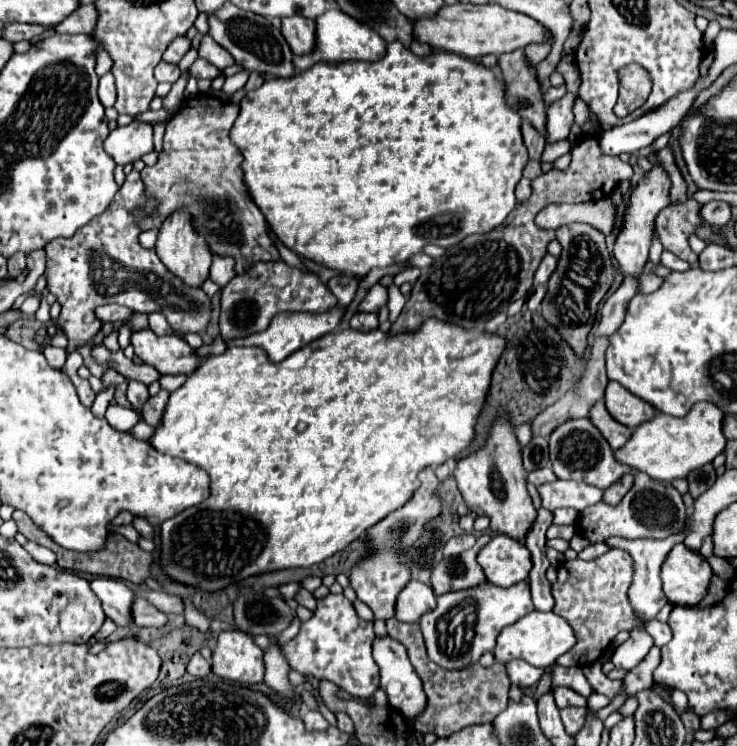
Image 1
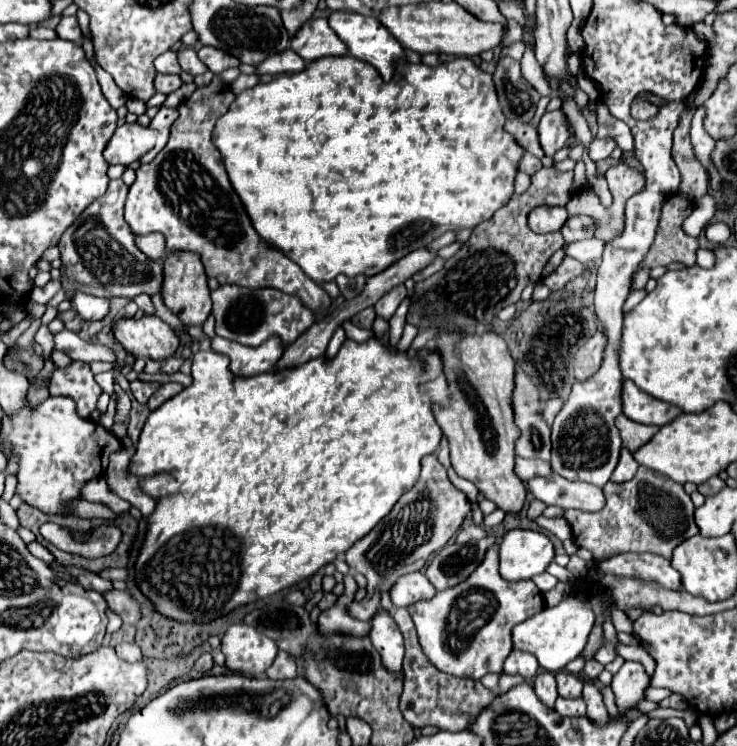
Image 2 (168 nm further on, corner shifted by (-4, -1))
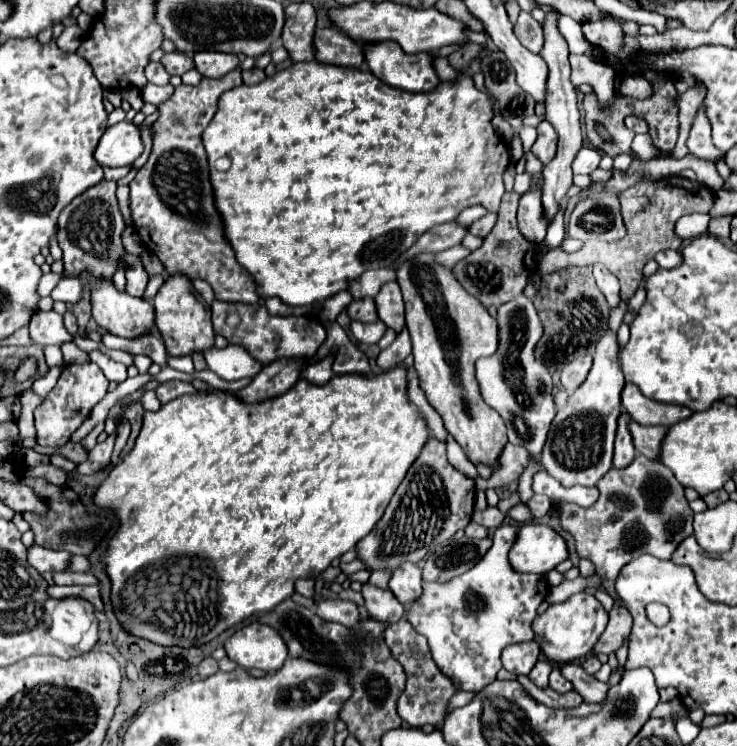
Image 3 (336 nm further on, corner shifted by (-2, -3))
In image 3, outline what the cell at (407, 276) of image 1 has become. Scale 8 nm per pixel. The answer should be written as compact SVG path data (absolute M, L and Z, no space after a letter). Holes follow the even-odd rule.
M454 245L454 247L450 247L450 249L446 249L446 251L440 251L438 255L436 255L436 259L438 259L438 263L442 263L442 265L446 265L446 267L454 267L460 259L464 259L466 255L470 255L470 249L466 249L464 245Z

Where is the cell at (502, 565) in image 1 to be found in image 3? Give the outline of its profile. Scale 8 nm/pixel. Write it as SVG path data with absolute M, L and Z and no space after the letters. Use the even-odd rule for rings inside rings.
M540 523L522 525L510 551L510 563L520 573L548 573L564 559L568 559L564 537Z

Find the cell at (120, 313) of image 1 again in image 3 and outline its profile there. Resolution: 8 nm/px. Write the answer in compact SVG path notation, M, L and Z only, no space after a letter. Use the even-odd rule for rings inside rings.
M62 277L60 283L52 291L52 299L54 301L64 301L64 303L76 303L80 299L82 285L84 285L84 279Z

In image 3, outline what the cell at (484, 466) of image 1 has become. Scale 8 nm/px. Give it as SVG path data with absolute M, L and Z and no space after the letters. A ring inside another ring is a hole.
M418 253L400 263L396 277L406 305L406 327L412 339L414 369L428 403L442 415L444 427L454 435L472 463L496 467L496 455L500 455L500 447L508 443L506 427L500 415L480 397L474 377L474 363L496 351L496 319L456 281L452 269L436 263L434 253Z

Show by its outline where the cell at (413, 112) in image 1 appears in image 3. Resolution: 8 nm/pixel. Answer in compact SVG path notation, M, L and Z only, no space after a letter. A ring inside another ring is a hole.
M294 63L280 69L274 77L266 77L256 85L240 85L224 93L218 101L218 111L212 123L202 133L202 141L208 153L210 181L214 191L214 205L224 221L224 235L236 253L236 261L254 277L256 293L262 299L278 297L284 305L312 305L316 301L326 301L338 291L348 289L350 281L360 277L366 269L392 267L406 249L410 249L420 235L424 235L434 225L456 219L468 205L482 203L488 211L498 211L504 183L502 173L508 165L508 149L496 137L492 129L492 101L486 93L474 87L474 81L460 75L456 83L442 83L434 93L408 93L382 83L368 69L352 71L344 67L332 67L324 63Z

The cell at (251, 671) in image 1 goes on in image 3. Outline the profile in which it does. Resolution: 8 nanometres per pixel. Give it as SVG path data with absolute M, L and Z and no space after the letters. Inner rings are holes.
M258 621L244 625L226 641L226 653L244 669L276 671L288 659L288 647L272 627Z

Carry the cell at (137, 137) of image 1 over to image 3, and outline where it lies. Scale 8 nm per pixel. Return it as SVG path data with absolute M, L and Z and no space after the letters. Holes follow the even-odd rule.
M122 121L122 123L106 127L94 151L94 159L102 167L132 165L132 161L140 157L142 149L144 147L140 139L140 129L130 121Z

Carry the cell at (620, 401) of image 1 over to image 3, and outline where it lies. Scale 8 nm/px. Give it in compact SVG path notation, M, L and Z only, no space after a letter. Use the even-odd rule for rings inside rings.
M626 383L622 391L622 407L630 413L632 421L640 425L664 425L672 427L674 423L688 419L692 415L692 409L682 405L668 405L658 403L642 395L642 391L634 383Z

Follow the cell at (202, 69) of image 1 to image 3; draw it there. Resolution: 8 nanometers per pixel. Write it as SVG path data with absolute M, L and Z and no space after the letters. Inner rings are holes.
M174 51L174 53L164 55L164 57L160 59L160 63L164 65L164 69L166 69L170 75L182 75L182 73L186 73L188 69L194 67L192 57L184 55L184 53L180 53L180 51Z

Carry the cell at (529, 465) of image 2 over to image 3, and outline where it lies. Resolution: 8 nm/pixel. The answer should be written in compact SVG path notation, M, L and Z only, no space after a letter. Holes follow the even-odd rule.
M506 443L500 457L498 457L498 469L494 469L488 479L482 479L478 475L476 487L484 491L484 489L490 489L490 487L510 485L510 481L516 481L520 477L520 473L526 469L528 459L530 457L528 457L528 451L524 447Z

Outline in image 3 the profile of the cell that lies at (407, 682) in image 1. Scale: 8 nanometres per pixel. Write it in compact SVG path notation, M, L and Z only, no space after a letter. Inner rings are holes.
M364 583L362 597L364 597L364 607L368 617L380 619L386 625L400 621L404 615L404 605L400 605L400 601L394 597L390 589L380 589L372 583Z

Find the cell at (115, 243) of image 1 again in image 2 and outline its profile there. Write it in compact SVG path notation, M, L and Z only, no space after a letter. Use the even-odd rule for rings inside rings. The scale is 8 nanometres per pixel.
M122 179L110 181L108 191L70 225L70 229L62 235L60 261L62 275L60 283L66 291L66 297L72 301L78 291L94 295L94 297L128 297L134 299L142 293L156 295L162 293L164 269L160 261L146 257L134 243L134 233L124 221L124 201L126 201L128 185Z

